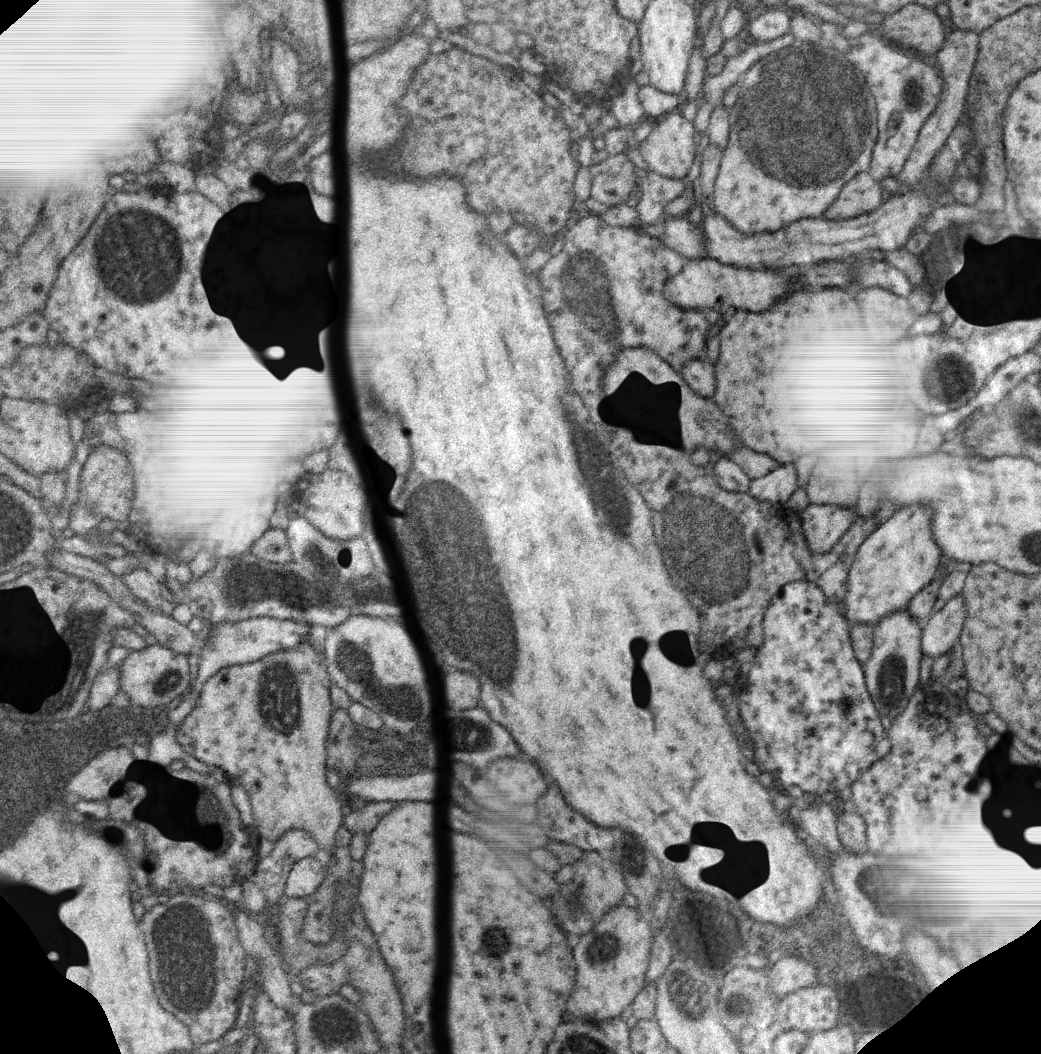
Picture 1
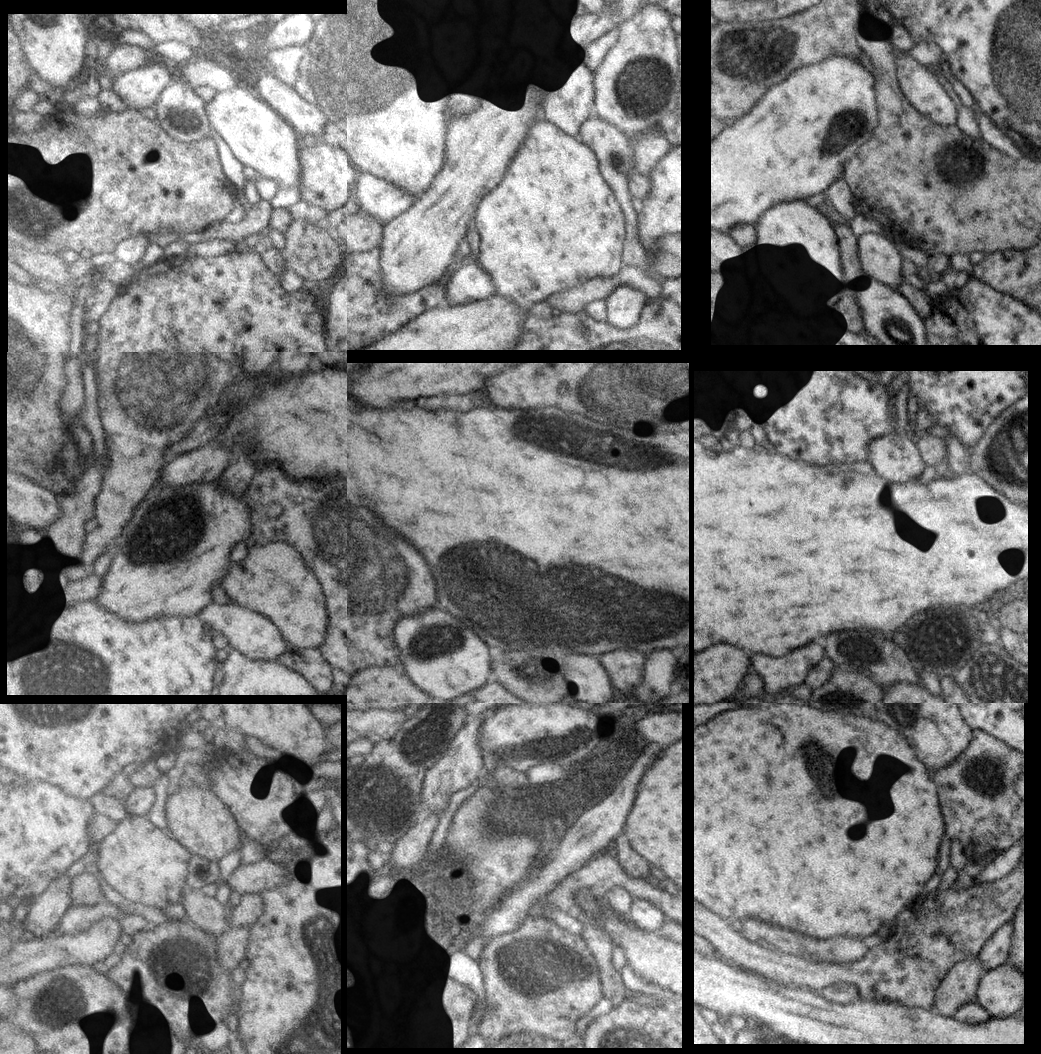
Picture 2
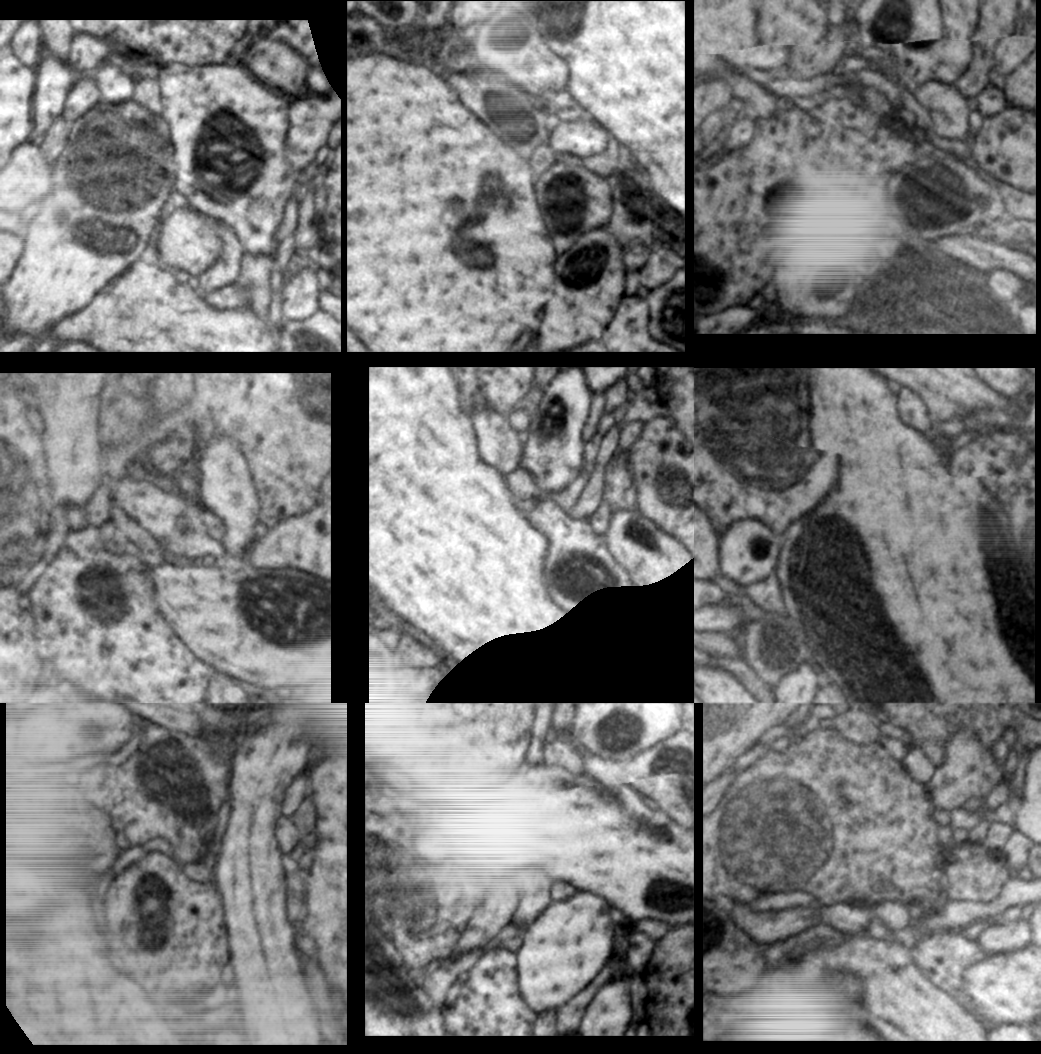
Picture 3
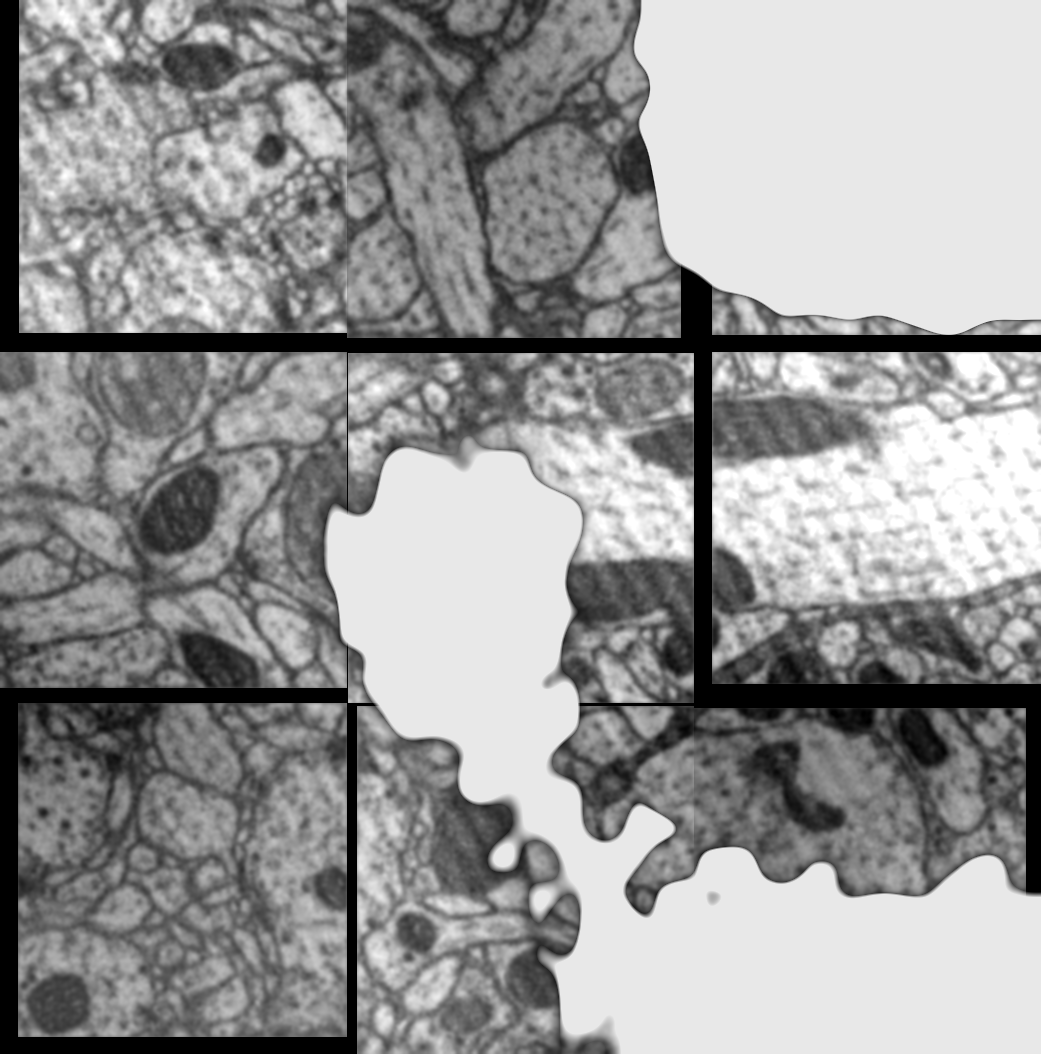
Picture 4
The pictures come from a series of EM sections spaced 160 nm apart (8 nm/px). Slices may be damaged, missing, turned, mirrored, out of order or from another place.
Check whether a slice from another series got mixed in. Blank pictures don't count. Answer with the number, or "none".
none

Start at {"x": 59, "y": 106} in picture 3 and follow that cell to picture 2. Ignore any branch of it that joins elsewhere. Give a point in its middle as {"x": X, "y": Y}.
{"x": 309, "y": 118}

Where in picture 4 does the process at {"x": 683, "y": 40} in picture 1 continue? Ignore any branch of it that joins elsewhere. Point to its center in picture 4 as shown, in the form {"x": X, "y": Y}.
{"x": 308, "y": 116}

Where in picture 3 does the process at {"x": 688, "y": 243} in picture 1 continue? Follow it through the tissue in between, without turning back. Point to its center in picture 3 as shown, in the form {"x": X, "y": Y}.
{"x": 1010, "y": 937}

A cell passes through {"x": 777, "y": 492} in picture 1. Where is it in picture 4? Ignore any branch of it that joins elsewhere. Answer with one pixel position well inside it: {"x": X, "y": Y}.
{"x": 604, "y": 325}

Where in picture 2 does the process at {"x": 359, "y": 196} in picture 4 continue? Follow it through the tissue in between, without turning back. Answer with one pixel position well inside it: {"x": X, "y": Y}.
{"x": 378, "y": 197}

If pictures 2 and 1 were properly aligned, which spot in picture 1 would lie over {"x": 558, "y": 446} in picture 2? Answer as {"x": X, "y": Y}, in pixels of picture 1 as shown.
{"x": 604, "y": 508}

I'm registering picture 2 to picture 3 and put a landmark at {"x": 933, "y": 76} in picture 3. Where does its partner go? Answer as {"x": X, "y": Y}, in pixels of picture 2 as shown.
{"x": 286, "y": 726}

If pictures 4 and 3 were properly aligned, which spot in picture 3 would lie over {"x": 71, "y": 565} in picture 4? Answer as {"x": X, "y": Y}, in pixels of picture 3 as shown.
{"x": 200, "y": 552}

